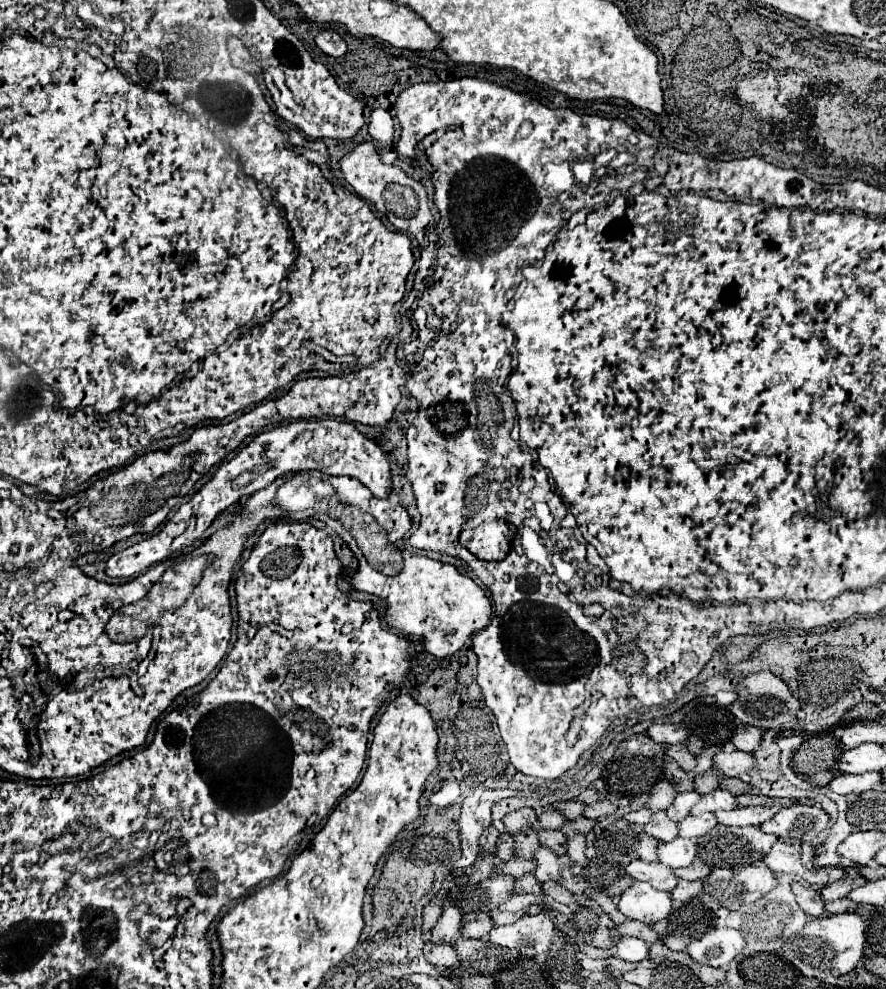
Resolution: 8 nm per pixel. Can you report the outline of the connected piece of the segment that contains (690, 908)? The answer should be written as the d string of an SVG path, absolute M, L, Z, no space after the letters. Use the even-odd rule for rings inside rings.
M679 881L677 887L671 891L673 897L673 911L675 911L675 923L665 925L653 923L653 931L659 935L659 941L665 943L673 951L683 951L685 943L689 939L703 935L707 929L719 925L717 911L709 909L697 891L697 881Z

